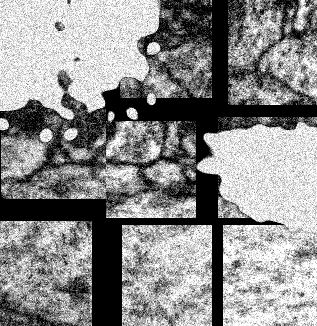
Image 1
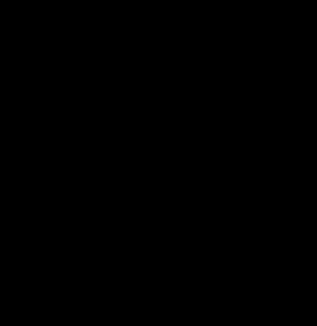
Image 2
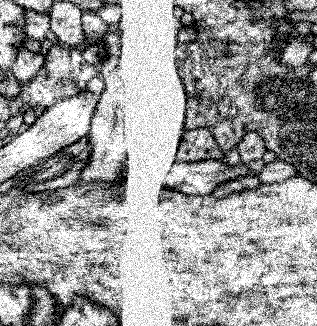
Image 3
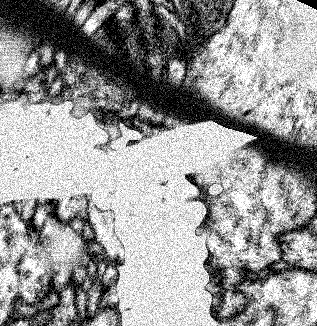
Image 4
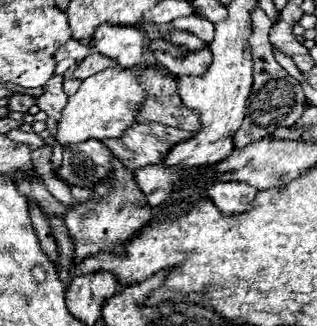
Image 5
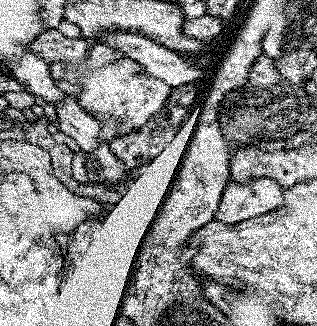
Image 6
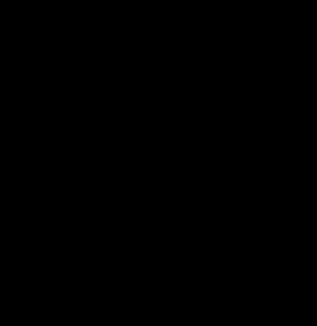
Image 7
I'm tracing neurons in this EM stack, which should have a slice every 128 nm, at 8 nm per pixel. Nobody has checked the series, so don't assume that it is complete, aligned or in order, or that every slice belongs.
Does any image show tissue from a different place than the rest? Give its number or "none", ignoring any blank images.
none

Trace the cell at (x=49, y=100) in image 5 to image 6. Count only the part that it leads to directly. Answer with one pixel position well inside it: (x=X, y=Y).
(x=81, y=126)

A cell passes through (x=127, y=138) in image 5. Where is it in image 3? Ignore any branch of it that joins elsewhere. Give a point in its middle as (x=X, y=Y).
(x=198, y=146)

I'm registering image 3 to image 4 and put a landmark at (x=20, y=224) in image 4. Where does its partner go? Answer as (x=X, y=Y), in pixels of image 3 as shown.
(x=27, y=32)

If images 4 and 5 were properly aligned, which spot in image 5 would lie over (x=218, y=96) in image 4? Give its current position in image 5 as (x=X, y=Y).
(x=284, y=215)

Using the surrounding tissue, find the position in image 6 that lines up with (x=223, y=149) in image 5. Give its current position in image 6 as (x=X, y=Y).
(x=205, y=139)

